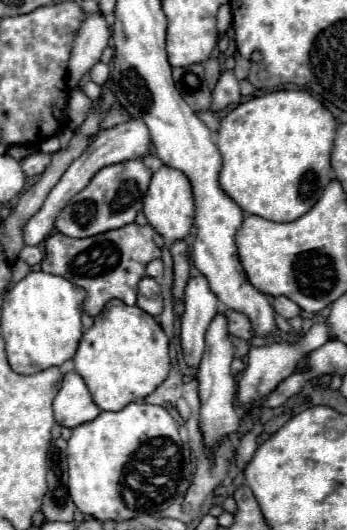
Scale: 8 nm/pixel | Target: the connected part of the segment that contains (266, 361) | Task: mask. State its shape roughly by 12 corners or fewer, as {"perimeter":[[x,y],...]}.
{"perimeter":[[317,322],[295,342],[251,346],[239,404],[257,402],[329,340]]}

